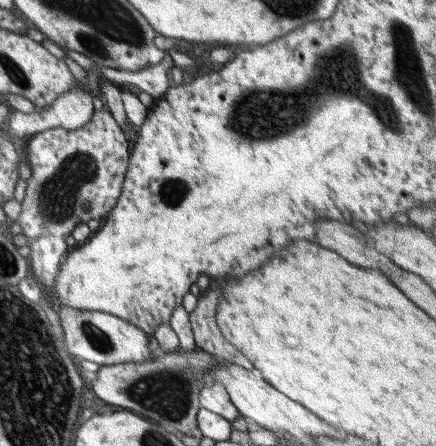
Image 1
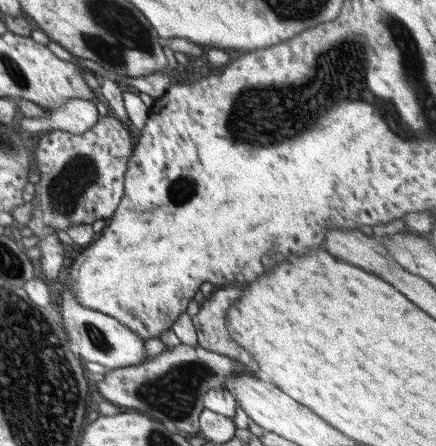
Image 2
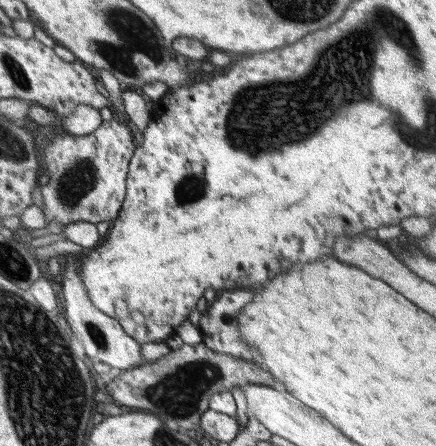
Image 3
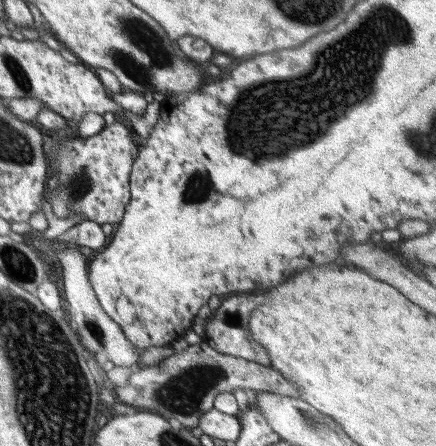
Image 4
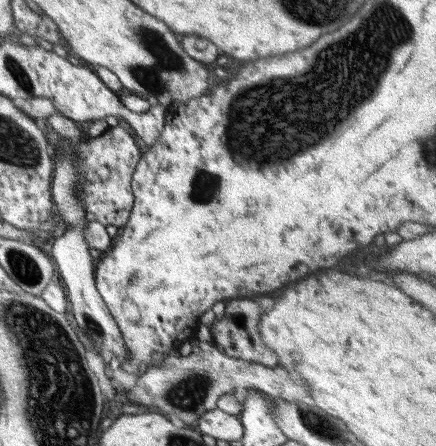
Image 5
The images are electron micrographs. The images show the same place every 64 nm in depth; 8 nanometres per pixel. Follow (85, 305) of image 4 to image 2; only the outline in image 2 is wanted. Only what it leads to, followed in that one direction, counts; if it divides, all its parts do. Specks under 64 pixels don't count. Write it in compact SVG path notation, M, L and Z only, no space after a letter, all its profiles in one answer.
M65 286L62 295L62 320L68 333L70 345L82 358L83 362L98 363L108 369L136 366L148 360L145 341L128 326L121 324L116 318L98 312L92 308L84 308L70 286Z

